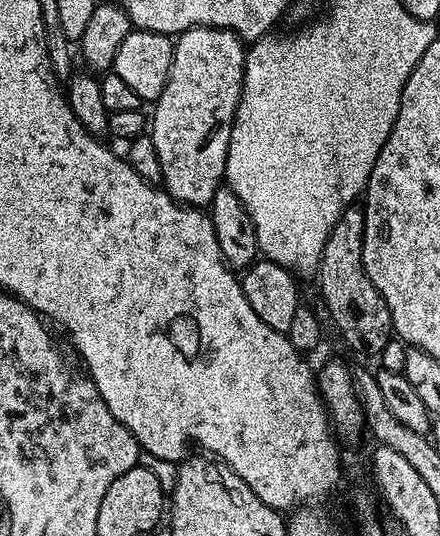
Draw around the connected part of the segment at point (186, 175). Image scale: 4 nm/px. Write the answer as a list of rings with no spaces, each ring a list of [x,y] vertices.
[[[193,26],[190,30],[176,35],[171,72],[167,76],[163,92],[152,107],[154,110],[153,118],[151,114],[151,137],[155,144],[155,152],[159,152],[163,188],[182,205],[208,207],[216,190],[221,187],[226,168],[227,148],[231,144],[233,117],[239,108],[246,49],[246,43],[241,41],[238,34],[218,26]]]

